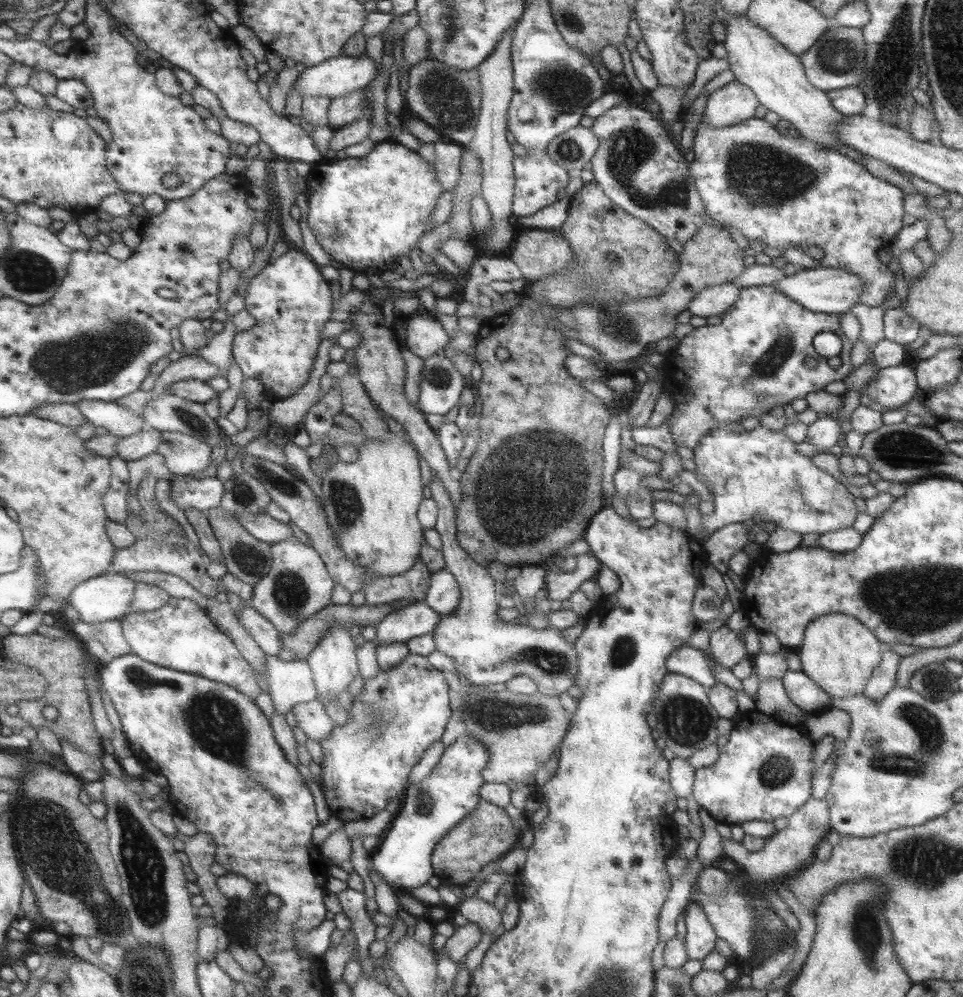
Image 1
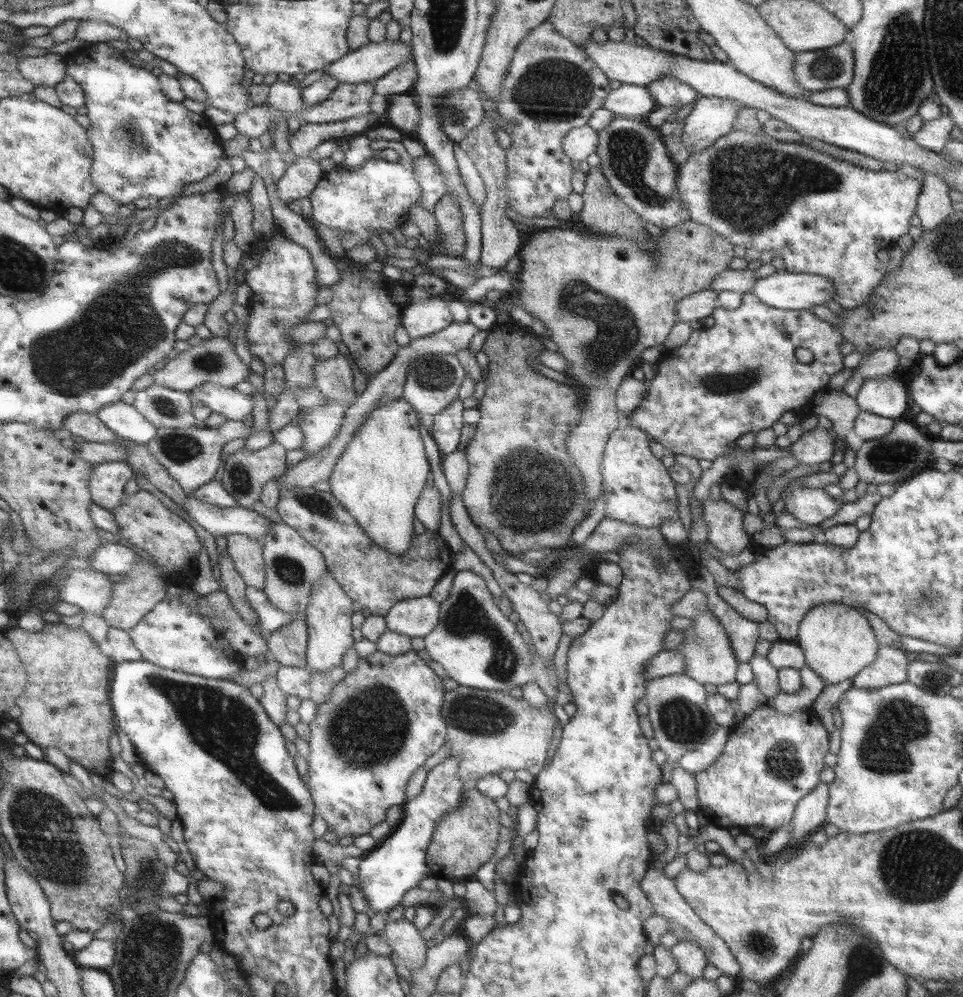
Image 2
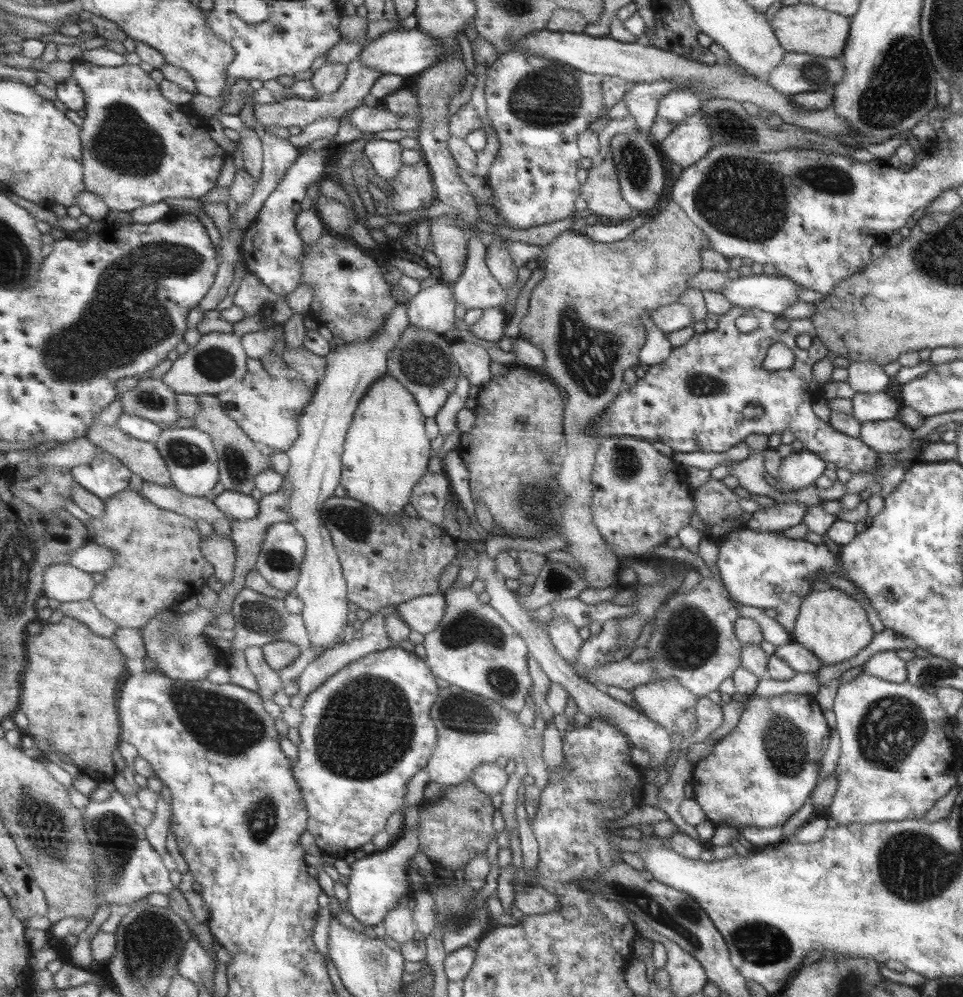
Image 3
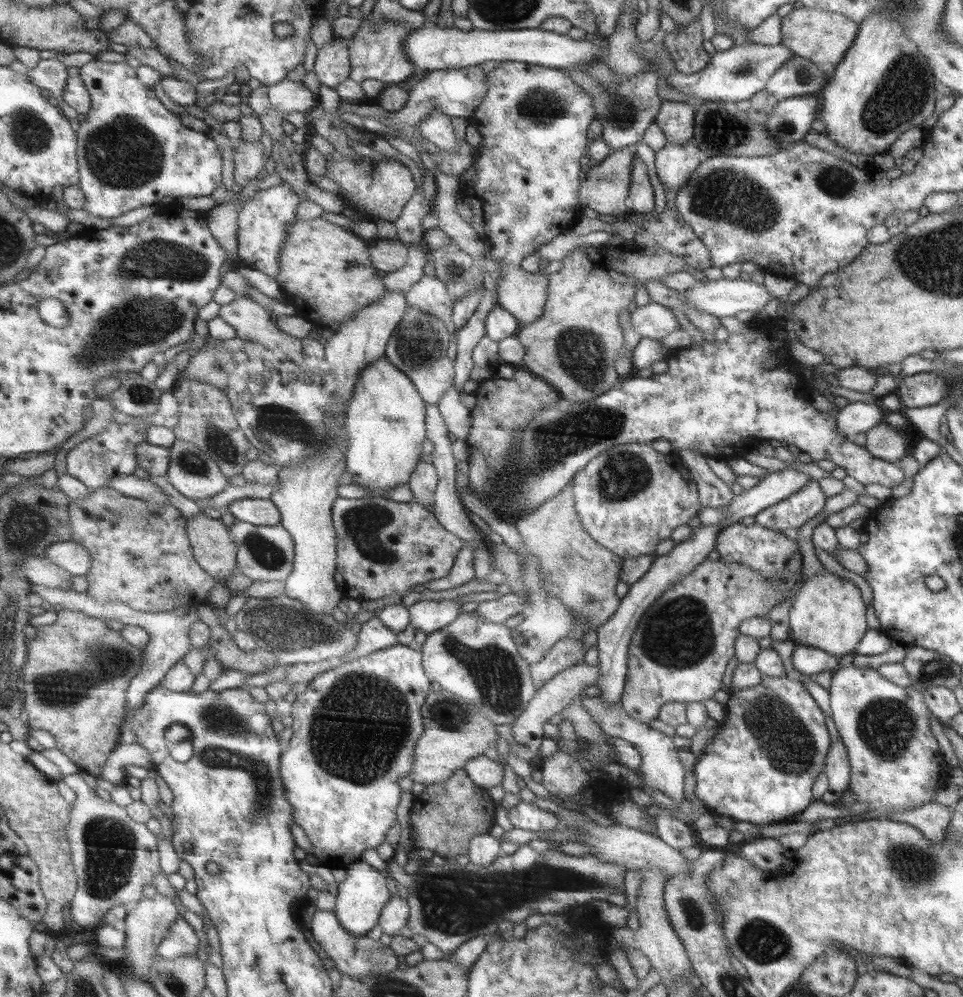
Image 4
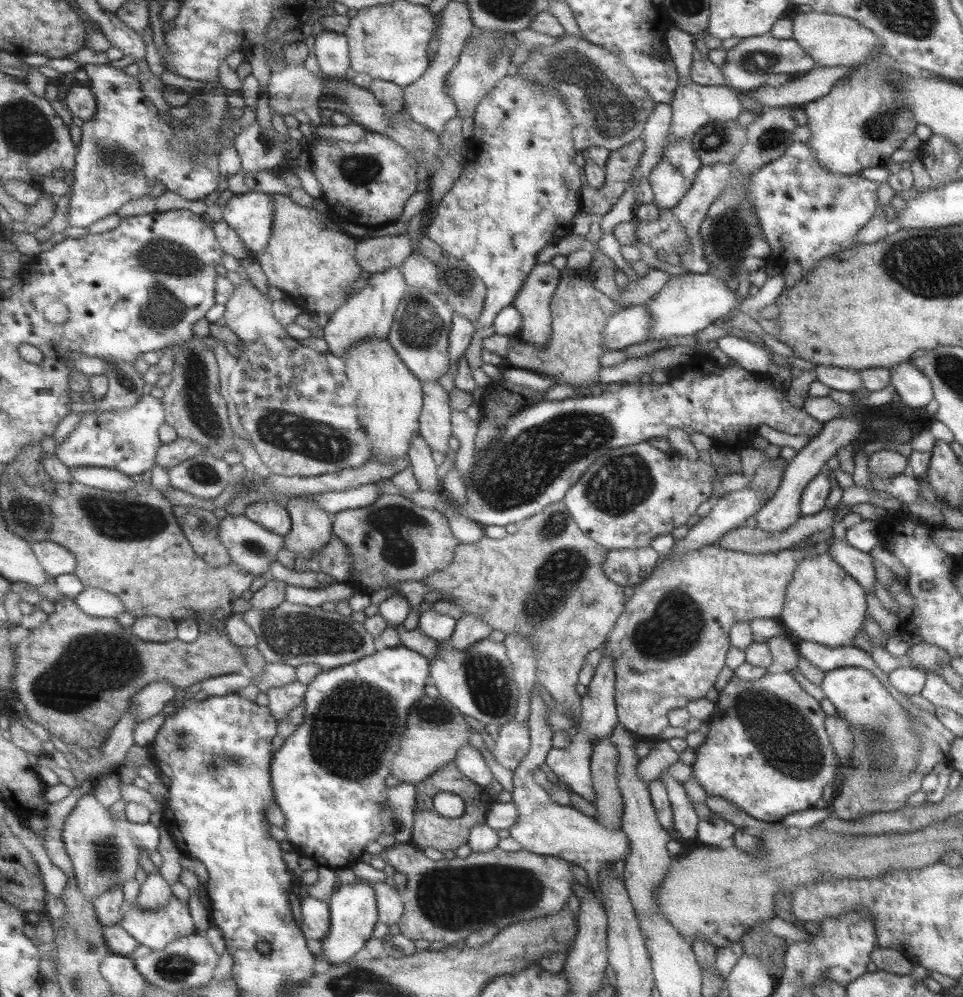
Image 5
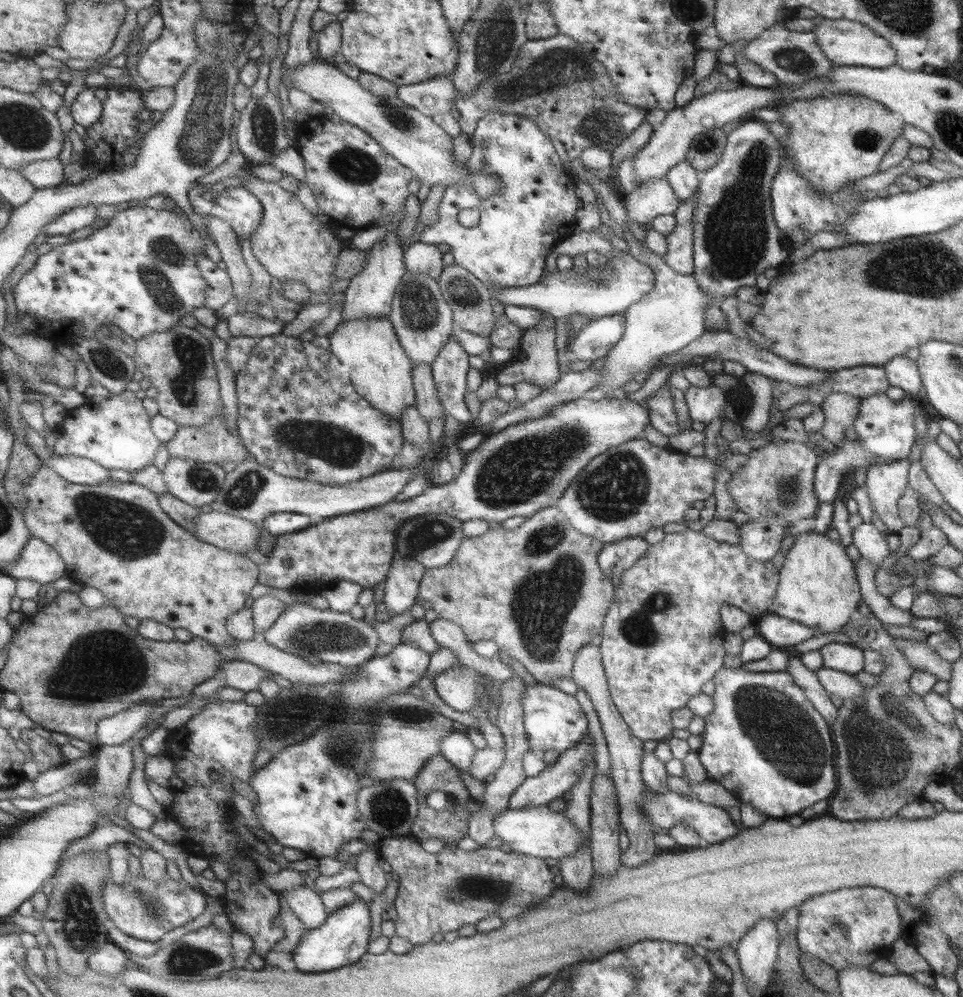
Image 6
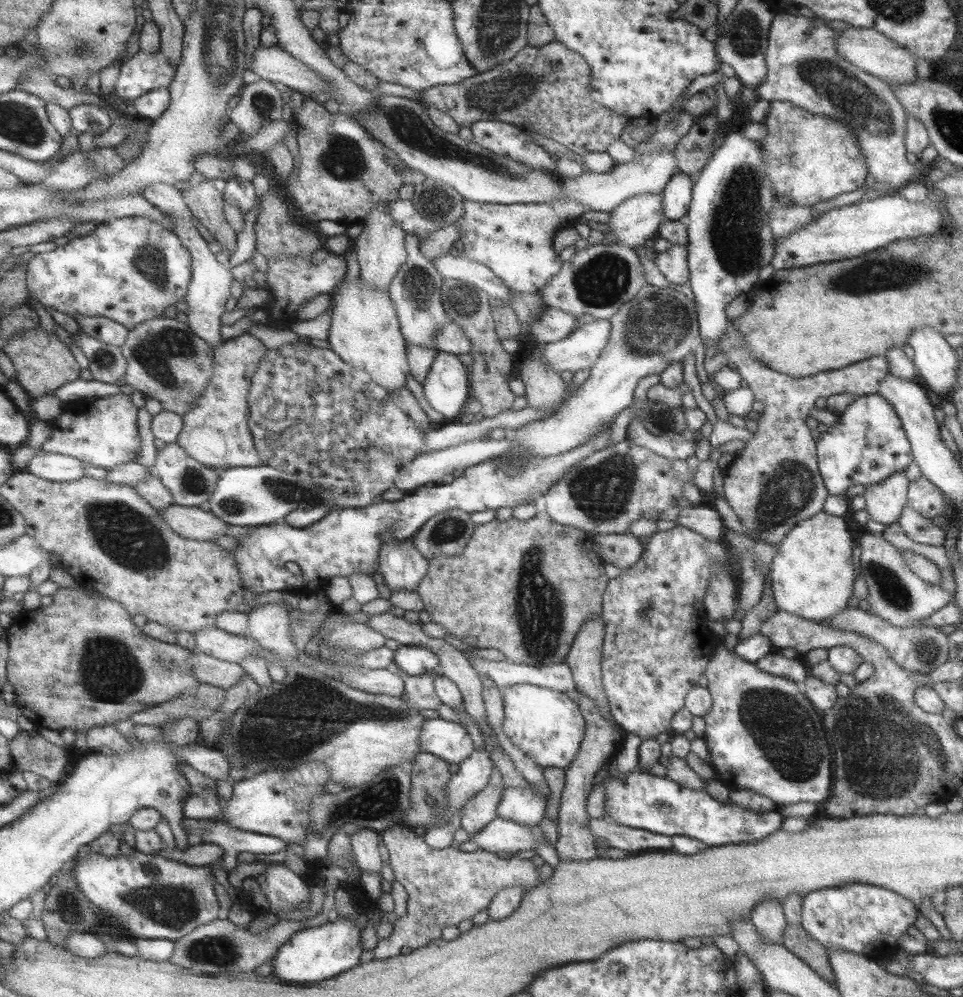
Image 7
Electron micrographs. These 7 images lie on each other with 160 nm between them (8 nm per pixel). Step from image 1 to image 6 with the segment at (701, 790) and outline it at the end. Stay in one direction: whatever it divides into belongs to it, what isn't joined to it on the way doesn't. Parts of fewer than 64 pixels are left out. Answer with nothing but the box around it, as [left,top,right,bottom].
[697,669,837,819]

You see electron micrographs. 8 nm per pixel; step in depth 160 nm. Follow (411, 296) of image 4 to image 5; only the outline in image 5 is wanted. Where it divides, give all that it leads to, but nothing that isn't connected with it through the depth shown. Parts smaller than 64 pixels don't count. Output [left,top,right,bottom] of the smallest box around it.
[400,254,440,292]

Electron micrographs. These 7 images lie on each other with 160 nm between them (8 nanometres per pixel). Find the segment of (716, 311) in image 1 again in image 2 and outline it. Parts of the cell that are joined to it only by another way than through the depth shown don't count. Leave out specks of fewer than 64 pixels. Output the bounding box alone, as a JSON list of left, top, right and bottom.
[676,289,719,322]

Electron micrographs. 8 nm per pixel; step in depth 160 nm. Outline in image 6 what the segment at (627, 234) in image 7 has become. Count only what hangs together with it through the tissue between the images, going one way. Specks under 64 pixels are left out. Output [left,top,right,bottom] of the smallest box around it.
[621,178,677,228]

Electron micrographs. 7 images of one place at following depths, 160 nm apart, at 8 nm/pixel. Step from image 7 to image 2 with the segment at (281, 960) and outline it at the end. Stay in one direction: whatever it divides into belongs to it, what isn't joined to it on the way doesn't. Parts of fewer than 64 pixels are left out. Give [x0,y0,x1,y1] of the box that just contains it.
[358,755,466,914]

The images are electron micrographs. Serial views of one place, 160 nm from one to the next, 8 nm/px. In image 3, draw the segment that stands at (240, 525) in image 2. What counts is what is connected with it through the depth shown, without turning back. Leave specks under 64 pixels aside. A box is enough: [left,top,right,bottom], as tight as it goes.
[137,480,233,526]

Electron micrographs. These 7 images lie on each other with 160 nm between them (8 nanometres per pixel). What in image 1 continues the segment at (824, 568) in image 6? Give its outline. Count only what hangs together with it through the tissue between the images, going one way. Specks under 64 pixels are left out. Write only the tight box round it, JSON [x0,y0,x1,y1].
[799,613,883,699]

